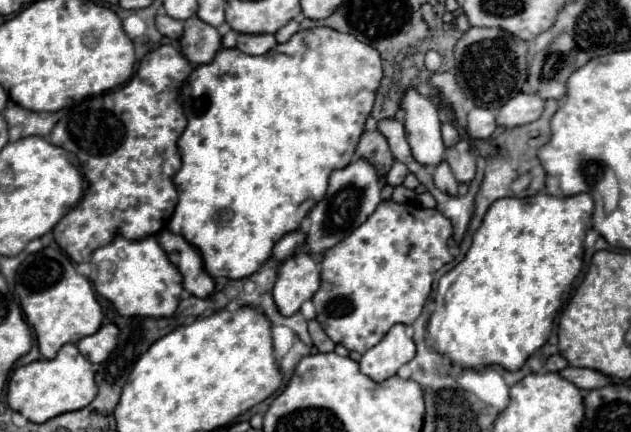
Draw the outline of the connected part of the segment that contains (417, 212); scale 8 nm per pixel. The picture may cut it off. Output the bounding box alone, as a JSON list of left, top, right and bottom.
[313,200,453,354]

